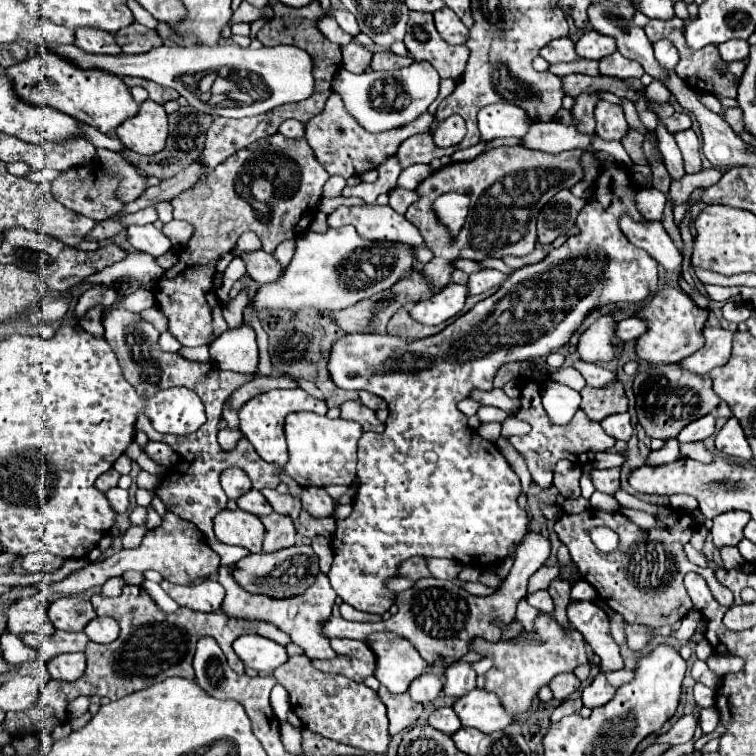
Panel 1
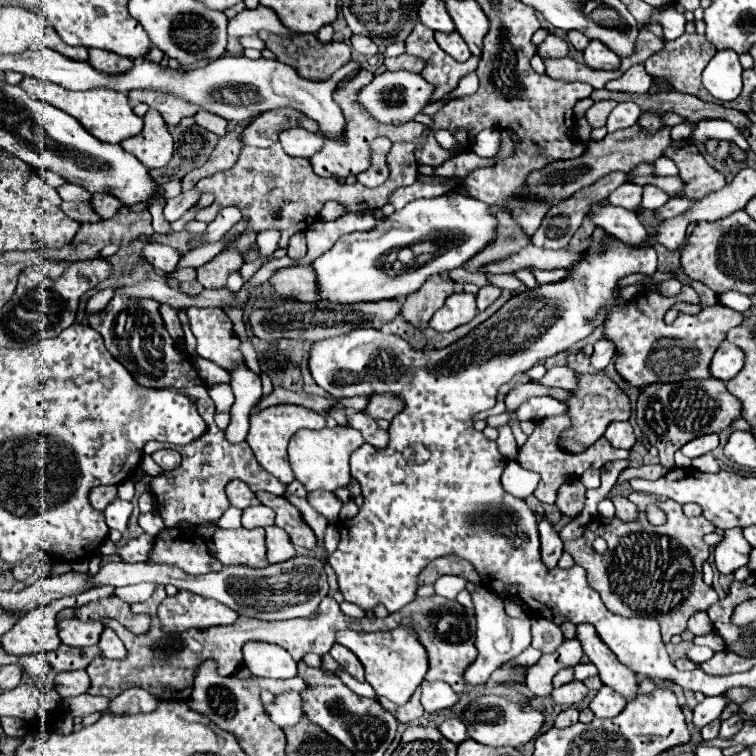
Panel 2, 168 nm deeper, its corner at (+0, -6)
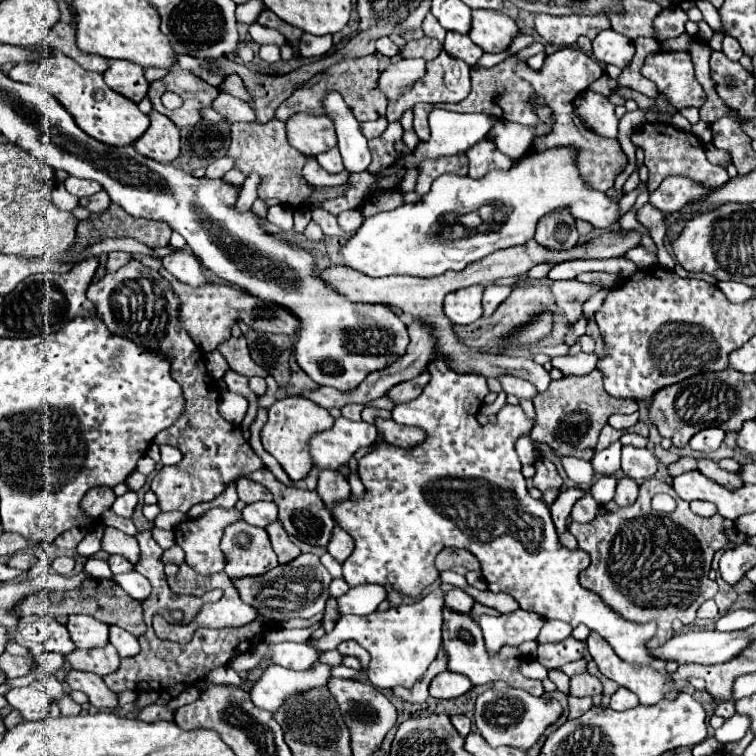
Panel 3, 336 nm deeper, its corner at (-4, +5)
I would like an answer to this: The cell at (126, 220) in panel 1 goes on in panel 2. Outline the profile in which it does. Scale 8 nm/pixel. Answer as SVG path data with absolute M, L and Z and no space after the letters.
M189 190L189 192L183 192L183 194L179 194L177 198L171 198L171 200L167 200L167 204L165 204L165 208L163 208L163 214L165 214L165 218L169 220L169 222L175 222L175 220L179 220L193 204L197 204L197 200L199 200L199 196L201 196L201 192L199 190Z

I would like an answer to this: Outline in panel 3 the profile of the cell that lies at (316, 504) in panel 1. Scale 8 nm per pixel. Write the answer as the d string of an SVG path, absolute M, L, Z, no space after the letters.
M321 471L319 481L317 481L317 493L323 499L329 513L333 513L333 509L341 501L349 499L351 489L349 489L347 479L339 471Z

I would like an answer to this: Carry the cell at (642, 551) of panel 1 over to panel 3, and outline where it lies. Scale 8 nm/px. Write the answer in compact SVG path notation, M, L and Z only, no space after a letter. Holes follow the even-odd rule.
M651 477L639 485L639 497L633 505L619 507L617 503L607 503L605 515L599 511L597 517L585 525L571 523L569 533L579 541L579 549L589 553L589 557L591 557L591 565L579 575L581 585L585 589L599 593L599 597L603 597L603 601L607 601L623 617L629 617L629 621L643 623L643 621L655 619L657 633L653 635L653 639L647 645L657 647L657 645L663 645L673 635L671 623L675 619L679 619L683 625L691 625L695 621L695 613L697 613L699 605L707 599L713 599L715 593L719 591L719 585L715 581L711 581L707 577L707 573L711 569L715 551L723 549L729 543L727 537L723 535L723 529L727 529L727 527L733 527L731 519L725 519L719 513L713 517L707 517L707 519L695 515L689 509L689 503L683 501L681 497L677 497L677 493L673 491L673 487L669 483ZM657 493L669 493L677 501L677 509L669 515L653 511L651 499Z

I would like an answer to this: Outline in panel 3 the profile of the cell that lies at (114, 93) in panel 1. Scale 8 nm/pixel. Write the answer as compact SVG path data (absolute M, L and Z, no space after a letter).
M55 53L37 63L35 83L43 91L49 91L57 101L61 101L63 107L73 113L75 123L87 135L91 135L97 141L103 141L107 145L131 145L149 127L149 117L145 113L141 113L139 107L131 99L109 89L107 83L103 81L101 73L79 67L75 61L71 61L63 53Z

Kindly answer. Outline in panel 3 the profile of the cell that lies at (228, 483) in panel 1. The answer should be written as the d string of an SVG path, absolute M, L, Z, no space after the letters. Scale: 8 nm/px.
M239 477L237 483L235 483L235 487L237 487L237 493L239 493L239 499L245 501L245 503L273 501L271 493L263 485L259 485L259 483L255 483L255 481L247 479L247 477Z

